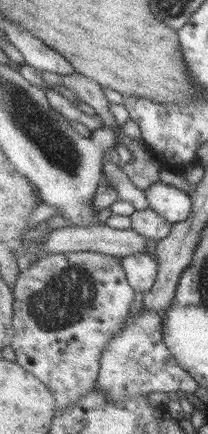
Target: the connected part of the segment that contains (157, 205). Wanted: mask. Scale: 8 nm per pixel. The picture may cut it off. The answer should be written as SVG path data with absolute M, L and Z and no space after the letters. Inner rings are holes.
M160 180L146 189L144 194L149 208L173 224L185 220L191 214L192 198L189 193L173 185Z

